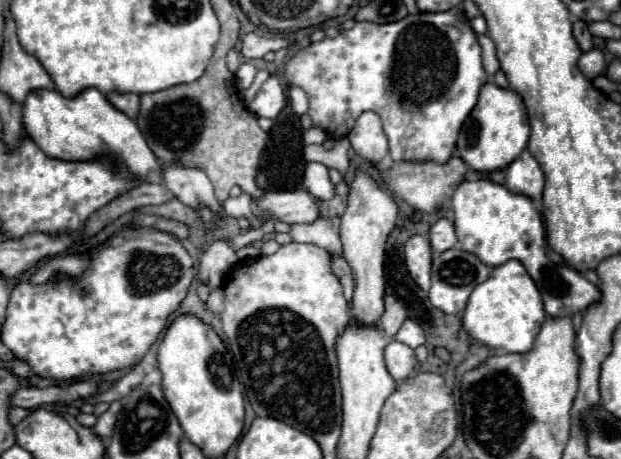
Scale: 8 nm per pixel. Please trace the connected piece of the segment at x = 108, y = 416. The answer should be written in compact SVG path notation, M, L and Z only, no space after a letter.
M113 403L101 417L97 417L97 423L95 423L95 427L93 427L93 433L99 435L99 437L103 437L103 439L111 437L119 409L121 409L121 405L119 405L119 403Z

